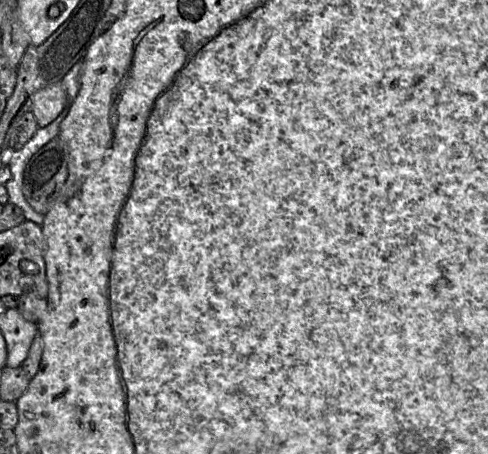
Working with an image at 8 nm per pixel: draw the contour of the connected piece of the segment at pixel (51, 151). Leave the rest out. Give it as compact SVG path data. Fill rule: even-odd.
M56 136L34 154L27 163L22 190L31 208L46 215L60 195L68 178L69 151Z

